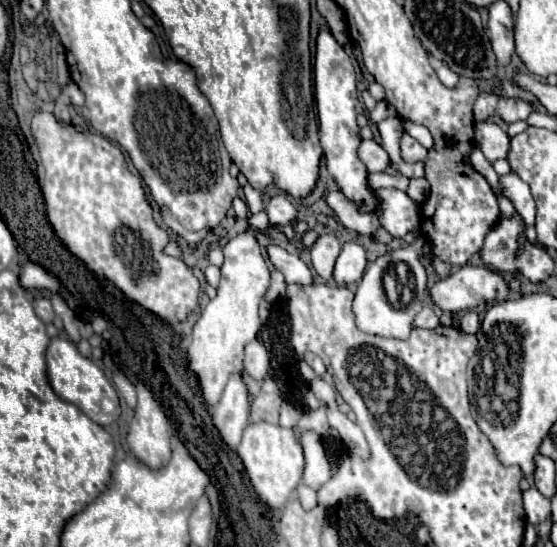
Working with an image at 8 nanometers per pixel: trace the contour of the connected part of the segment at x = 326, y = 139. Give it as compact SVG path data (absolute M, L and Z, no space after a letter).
M322 27L316 37L314 97L316 97L316 107L318 107L320 145L324 149L328 173L336 179L336 185L340 187L340 191L360 207L360 211L364 211L364 213L374 211L378 201L374 197L374 191L368 189L368 183L366 183L368 171L356 155L356 149L360 145L356 117L364 111L364 107L358 99L358 93L356 93L356 73L354 73L354 67L346 55L346 51L336 43L336 39L330 35L330 31L326 27Z

